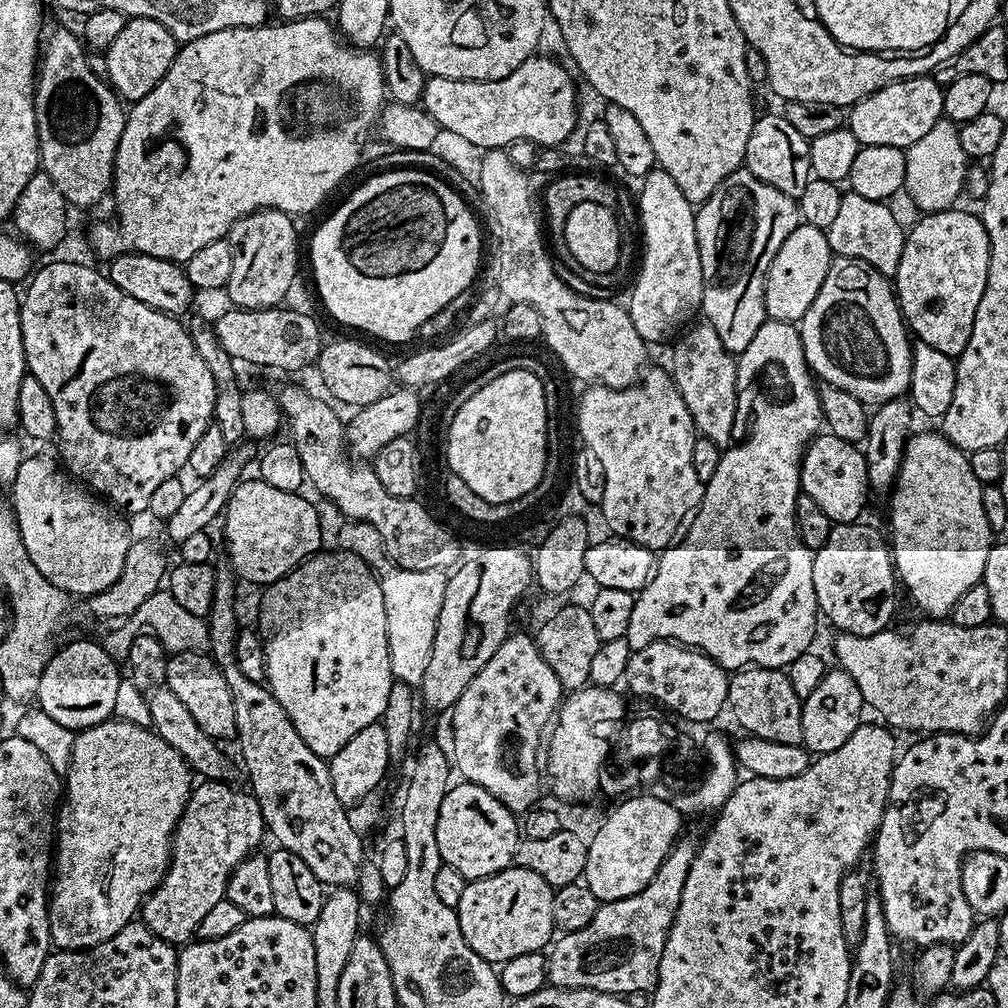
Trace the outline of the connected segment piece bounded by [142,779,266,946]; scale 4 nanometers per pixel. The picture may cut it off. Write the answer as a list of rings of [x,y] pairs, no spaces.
[[[201,779],[193,787],[184,807],[182,818],[176,824],[176,833],[172,835],[172,858],[168,861],[168,873],[164,881],[144,898],[142,905],[142,923],[158,938],[173,946],[183,946],[195,937],[198,922],[213,906],[225,899],[228,890],[228,879],[232,871],[243,862],[247,856],[253,855],[256,848],[266,840],[266,829],[262,810],[251,791],[235,788],[235,783],[222,780]]]

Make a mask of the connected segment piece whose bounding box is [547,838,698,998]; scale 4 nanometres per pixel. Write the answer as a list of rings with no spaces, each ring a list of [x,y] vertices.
[[[677,839],[662,866],[658,866],[658,874],[654,874],[654,878],[650,878],[650,882],[642,890],[638,890],[638,894],[630,898],[603,901],[594,918],[590,918],[590,923],[582,926],[580,932],[563,933],[561,940],[564,941],[551,945],[547,953],[548,984],[551,987],[611,992],[614,996],[625,998],[631,997],[631,992],[651,993],[658,982],[658,966],[668,931],[676,917],[678,902],[682,898],[682,886],[686,886],[686,874],[690,874],[690,866],[696,857],[697,841],[684,839]]]

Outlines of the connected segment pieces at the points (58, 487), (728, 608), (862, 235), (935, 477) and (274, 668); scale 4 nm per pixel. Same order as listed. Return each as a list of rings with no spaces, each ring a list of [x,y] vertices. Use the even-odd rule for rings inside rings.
[[[25,455],[10,491],[10,507],[16,513],[26,554],[30,554],[30,562],[42,570],[51,584],[73,597],[91,598],[118,580],[126,554],[134,543],[134,535],[124,521],[127,519],[113,505],[97,498],[67,471],[61,470],[55,455]]]
[[[765,319],[764,324],[758,326],[758,334],[750,338],[750,346],[746,346],[746,350],[739,352],[736,370],[737,373],[742,374],[743,379],[745,376],[748,380],[756,380],[760,376],[761,382],[764,383],[752,396],[752,429],[741,444],[733,443],[721,451],[718,470],[714,470],[714,474],[704,484],[704,497],[700,500],[699,508],[696,509],[687,525],[688,533],[686,533],[687,528],[683,533],[684,540],[682,536],[659,553],[656,568],[648,579],[647,586],[641,592],[635,593],[636,601],[634,610],[630,614],[630,626],[626,639],[633,650],[650,646],[650,642],[655,640],[674,640],[677,644],[683,644],[685,648],[696,648],[699,652],[705,652],[710,659],[718,662],[725,670],[739,670],[749,666],[784,670],[794,662],[794,658],[798,658],[798,654],[809,651],[813,647],[812,639],[816,636],[816,620],[818,621],[814,594],[814,566],[812,565],[814,554],[800,541],[800,535],[796,529],[796,499],[802,494],[800,460],[804,457],[804,449],[812,443],[822,428],[820,393],[814,373],[808,367],[804,357],[799,327],[787,320]]]
[[[851,190],[845,191],[834,223],[826,229],[833,257],[858,258],[874,266],[878,274],[895,277],[898,262],[902,262],[906,228],[896,221],[895,214],[888,207],[887,203],[879,200],[862,198],[862,194]]]
[[[939,431],[920,432],[909,439],[904,446],[904,460],[900,463],[900,472],[896,475],[896,483],[891,489],[892,496],[892,540],[890,536],[890,551],[893,561],[896,565],[896,575],[899,583],[906,591],[912,595],[912,600],[918,607],[924,611],[923,615],[928,618],[944,618],[951,613],[954,602],[958,602],[958,598],[962,598],[962,594],[966,594],[966,590],[970,590],[970,586],[981,583],[986,570],[986,554],[990,554],[994,543],[994,534],[990,530],[990,526],[986,522],[986,510],[982,510],[982,480],[976,477],[976,472],[972,469],[969,457],[958,446],[954,446]]]
[[[343,550],[335,551],[319,551],[316,555],[303,560],[300,567],[293,572],[287,572],[273,584],[267,585],[263,589],[264,601],[260,604],[260,624],[258,623],[259,631],[264,637],[266,687],[274,694],[274,698],[278,698],[278,706],[282,706],[282,710],[286,710],[290,722],[294,722],[294,730],[298,730],[298,734],[302,734],[302,742],[306,742],[306,746],[310,746],[310,750],[314,750],[314,754],[325,758],[338,754],[338,750],[342,750],[342,746],[346,746],[346,742],[350,742],[350,738],[354,738],[354,734],[358,734],[358,730],[366,730],[366,726],[377,723],[383,717],[386,710],[386,698],[390,698],[390,686],[394,682],[390,666],[390,650],[386,634],[386,606],[382,602],[382,586],[377,582],[372,569],[366,566],[366,562],[362,562],[362,558]]]

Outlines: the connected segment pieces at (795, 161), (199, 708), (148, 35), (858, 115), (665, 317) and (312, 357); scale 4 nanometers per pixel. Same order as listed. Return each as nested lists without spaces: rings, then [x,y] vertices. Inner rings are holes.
[[[783,114],[776,116],[757,115],[754,126],[750,130],[750,138],[746,138],[746,154],[743,167],[748,169],[754,178],[762,178],[774,190],[782,190],[782,194],[799,198],[802,190],[806,190],[806,182],[812,176],[810,166],[809,139],[798,134]]]
[[[184,652],[169,655],[164,684],[190,710],[194,722],[214,741],[225,742],[236,736],[234,722],[234,694],[226,686],[222,670],[212,661],[211,655],[204,652]]]
[[[141,16],[129,19],[122,34],[118,34],[118,38],[114,38],[112,45],[106,49],[107,79],[125,101],[135,102],[158,86],[160,79],[170,70],[177,51],[178,41],[172,37],[170,30],[166,30],[166,26]]]
[[[931,75],[894,80],[851,105],[846,112],[846,127],[861,146],[894,146],[907,150],[922,138],[944,116],[944,88]]]
[[[662,167],[652,168],[640,184],[638,208],[644,252],[626,307],[639,336],[645,343],[654,344],[670,337],[673,339],[681,331],[680,326],[687,325],[688,318],[699,313],[704,283],[701,255],[698,254],[695,207],[678,189],[676,179]]]
[[[277,306],[275,308],[237,308],[229,307],[229,312],[224,312],[214,323],[214,331],[220,348],[226,350],[226,354],[232,356],[233,361],[244,364],[257,364],[260,368],[285,368],[288,372],[296,372],[315,365],[320,359],[320,328],[312,316],[304,312],[295,312],[289,306]]]

